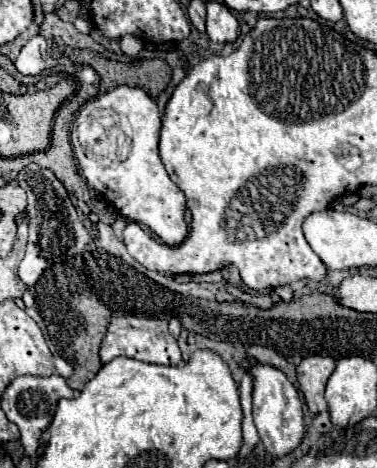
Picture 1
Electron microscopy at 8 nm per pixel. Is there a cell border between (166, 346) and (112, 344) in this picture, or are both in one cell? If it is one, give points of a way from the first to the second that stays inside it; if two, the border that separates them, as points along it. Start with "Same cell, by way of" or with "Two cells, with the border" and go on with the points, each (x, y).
Same cell, by way of (149, 344)

